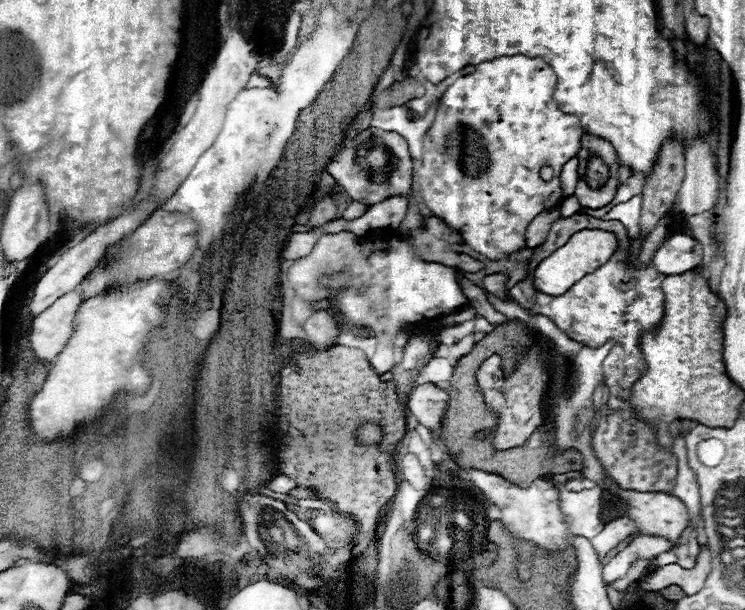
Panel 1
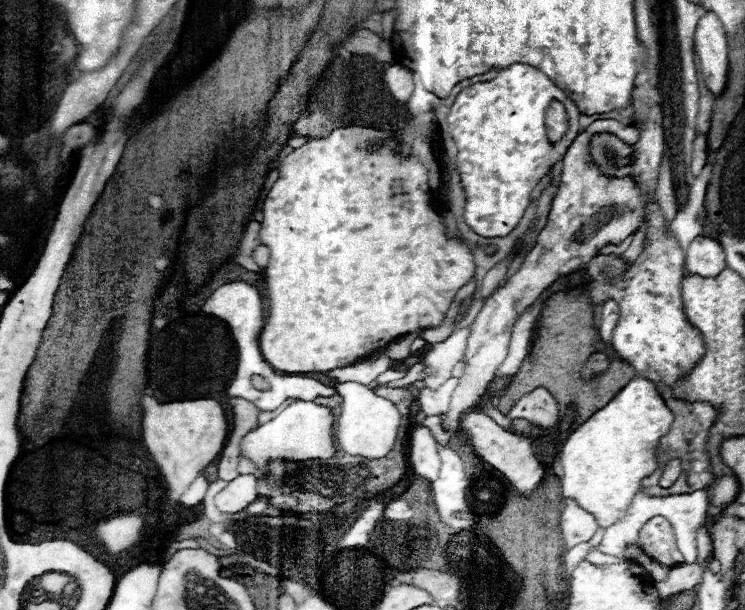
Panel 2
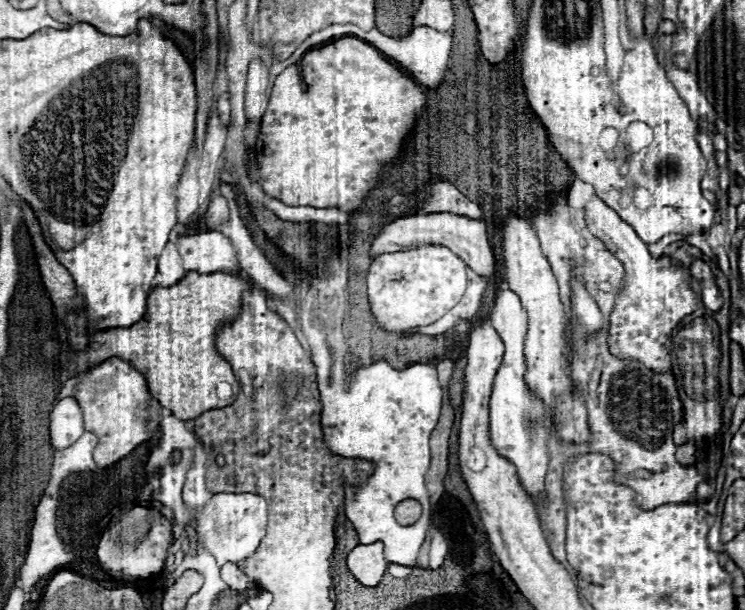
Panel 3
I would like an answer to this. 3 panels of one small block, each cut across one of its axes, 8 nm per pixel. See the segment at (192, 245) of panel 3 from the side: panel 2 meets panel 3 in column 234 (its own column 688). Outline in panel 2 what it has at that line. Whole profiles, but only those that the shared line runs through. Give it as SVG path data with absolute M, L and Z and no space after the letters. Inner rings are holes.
M694 238L686 252L686 270L704 278L716 278L726 268L726 256L720 242L712 238Z

